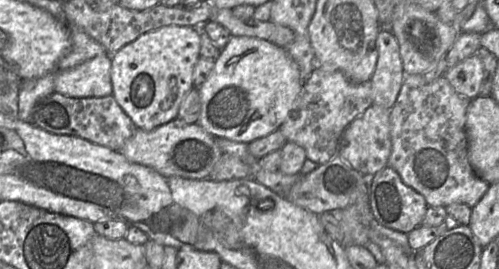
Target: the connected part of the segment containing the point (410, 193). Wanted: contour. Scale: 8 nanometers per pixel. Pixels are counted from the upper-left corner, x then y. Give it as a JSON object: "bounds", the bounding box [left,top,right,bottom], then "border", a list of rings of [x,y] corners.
{"bounds":[369,167,427,234],"border":[[[384,167],[369,179],[369,200],[371,210],[381,225],[409,234],[422,224],[427,208],[425,198],[407,186],[399,174],[390,167]]]}

